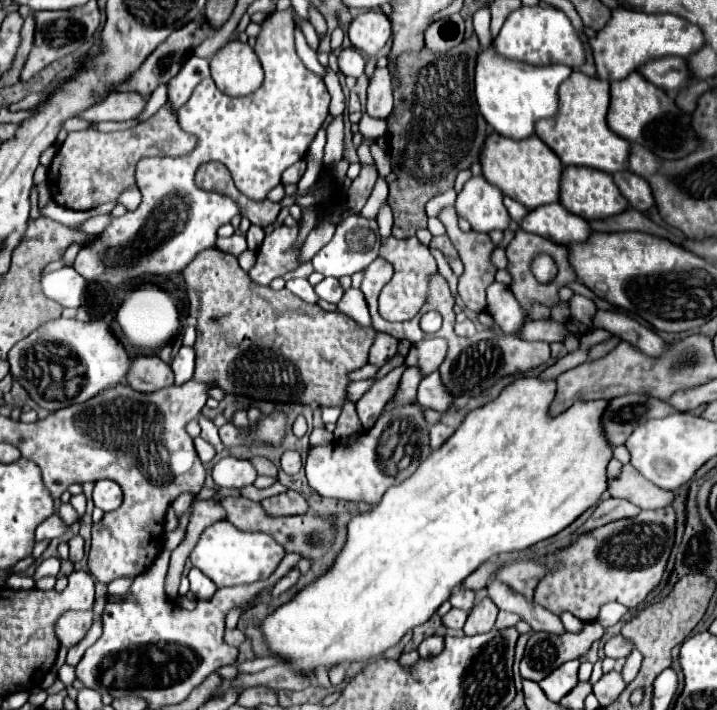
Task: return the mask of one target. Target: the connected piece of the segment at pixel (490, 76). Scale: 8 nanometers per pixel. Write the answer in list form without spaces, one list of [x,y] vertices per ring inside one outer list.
[[[491,48],[477,56],[477,70],[475,70],[475,98],[479,112],[487,120],[487,124],[513,140],[525,140],[535,134],[535,124],[541,118],[553,118],[559,112],[559,86],[563,80],[571,76],[569,66],[523,66],[523,62],[503,62]]]

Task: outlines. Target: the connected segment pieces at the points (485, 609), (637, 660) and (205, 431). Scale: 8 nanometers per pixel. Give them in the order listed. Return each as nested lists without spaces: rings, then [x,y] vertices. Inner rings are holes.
[[[485,598],[483,602],[479,602],[479,606],[473,608],[473,612],[469,614],[467,622],[465,622],[465,628],[463,632],[467,636],[473,636],[473,634],[483,634],[483,632],[489,632],[495,624],[495,618],[497,618],[497,606]]]
[[[633,650],[633,652],[627,656],[625,666],[623,666],[623,670],[621,670],[621,676],[623,676],[625,684],[629,684],[629,682],[635,678],[635,674],[639,672],[639,666],[641,666],[641,654],[639,654],[637,650]]]
[[[199,414],[199,426],[201,426],[201,438],[205,438],[207,442],[211,442],[217,450],[221,450],[223,448],[223,444],[221,444],[221,440],[219,440],[219,434],[217,434],[217,426],[209,420],[209,418],[205,418],[203,414]]]

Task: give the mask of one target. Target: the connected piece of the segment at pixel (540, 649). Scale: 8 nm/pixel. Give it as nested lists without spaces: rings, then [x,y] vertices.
[[[583,622],[583,630],[577,634],[573,634],[573,632],[563,632],[563,634],[533,632],[527,642],[525,656],[521,660],[521,676],[527,680],[533,680],[533,682],[539,682],[545,676],[549,676],[549,672],[559,668],[561,664],[583,658],[589,652],[589,648],[593,646],[593,642],[601,640],[601,636],[603,636],[603,626],[599,622]]]

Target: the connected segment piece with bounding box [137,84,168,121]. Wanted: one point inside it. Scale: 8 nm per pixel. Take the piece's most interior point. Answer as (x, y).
(158, 98)

